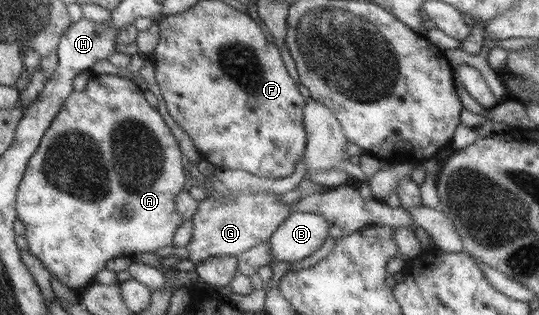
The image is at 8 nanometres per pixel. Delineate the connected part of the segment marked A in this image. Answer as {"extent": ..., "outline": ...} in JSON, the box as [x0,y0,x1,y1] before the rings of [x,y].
{"extent":[16,74,187,292],"outline":[[[111,74],[93,75],[88,79],[87,87],[83,91],[72,91],[65,100],[63,107],[57,112],[55,119],[47,128],[37,151],[29,158],[27,167],[19,183],[16,195],[16,213],[19,221],[25,224],[25,237],[28,242],[28,253],[35,255],[51,276],[57,276],[61,283],[64,283],[71,290],[80,292],[93,283],[92,279],[97,277],[99,271],[103,271],[106,263],[111,259],[135,257],[140,253],[152,253],[162,247],[172,245],[173,236],[179,226],[184,223],[183,217],[177,213],[175,207],[176,196],[183,190],[187,179],[183,172],[186,163],[184,155],[179,150],[179,144],[171,129],[165,124],[159,110],[151,107],[143,96],[144,90],[135,81],[128,77],[120,77]]]}

